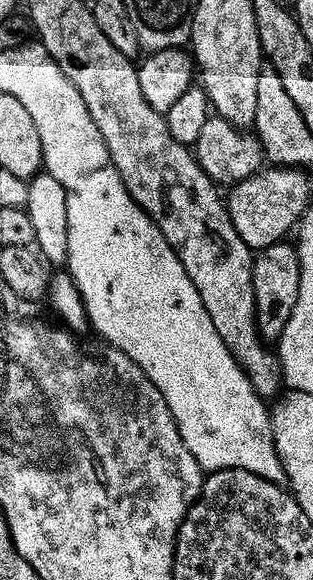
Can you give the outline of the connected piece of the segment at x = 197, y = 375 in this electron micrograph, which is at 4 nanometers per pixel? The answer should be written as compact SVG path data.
M108 165L89 173L89 177L76 183L67 193L68 197L68 251L65 262L66 270L71 279L75 282L75 288L79 291L79 296L83 298L83 308L87 310L87 320L90 326L95 327L95 331L104 340L104 344L113 346L121 353L125 353L132 361L157 385L161 397L165 397L165 405L169 405L169 413L173 413L173 421L181 433L181 441L185 441L185 449L193 453L197 465L202 467L204 472L210 473L221 469L245 469L249 473L257 473L257 477L265 477L269 481L277 484L284 482L283 462L279 459L279 454L273 441L273 429L271 428L271 413L268 404L249 385L249 377L245 377L243 366L236 361L233 353L225 349L225 341L213 329L213 321L209 319L209 313L205 313L205 305L201 301L201 293L193 286L193 281L189 281L189 273L185 273L185 265L177 261L177 253L165 241L161 229L157 229L155 222L147 216L143 208L138 207L133 201L133 197L125 189L123 179L115 171L115 168Z

